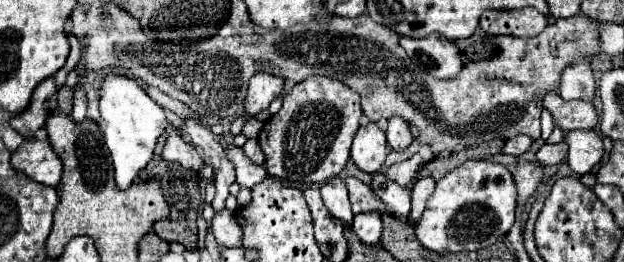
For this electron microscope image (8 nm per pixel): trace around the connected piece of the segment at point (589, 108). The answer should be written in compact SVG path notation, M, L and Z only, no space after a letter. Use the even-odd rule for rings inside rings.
M556 91L548 93L542 103L562 127L562 131L592 130L598 123L598 111L593 102L564 101ZM584 121L584 127L582 127Z

